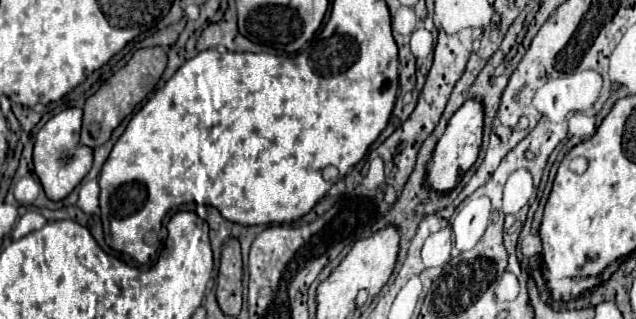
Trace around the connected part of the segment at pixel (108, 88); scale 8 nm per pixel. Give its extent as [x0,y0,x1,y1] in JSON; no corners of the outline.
[81,47,167,147]

